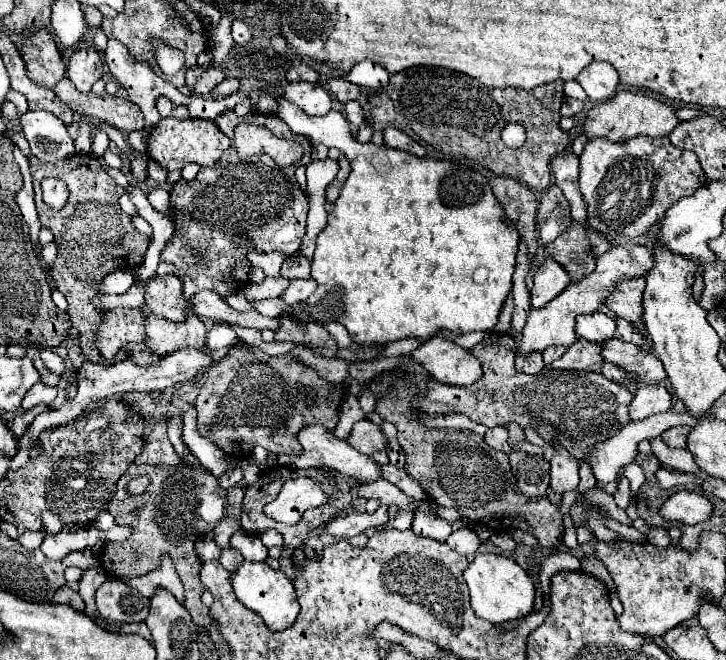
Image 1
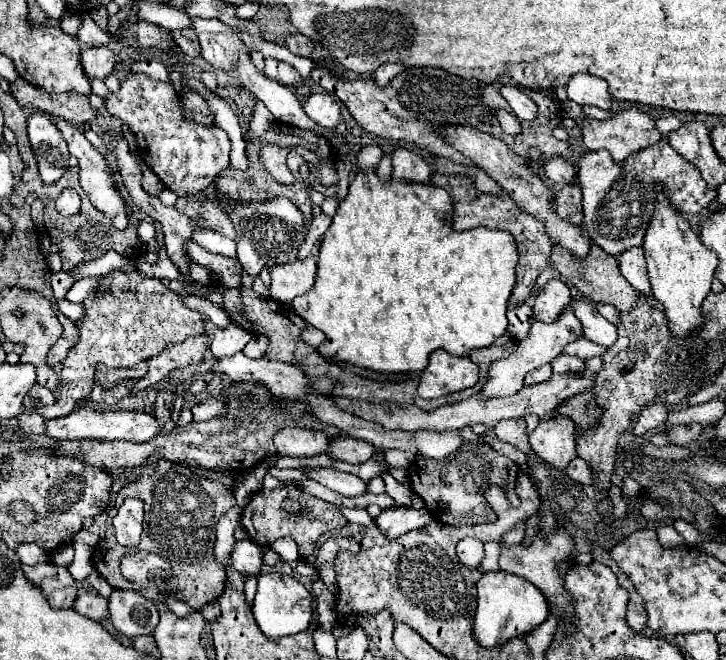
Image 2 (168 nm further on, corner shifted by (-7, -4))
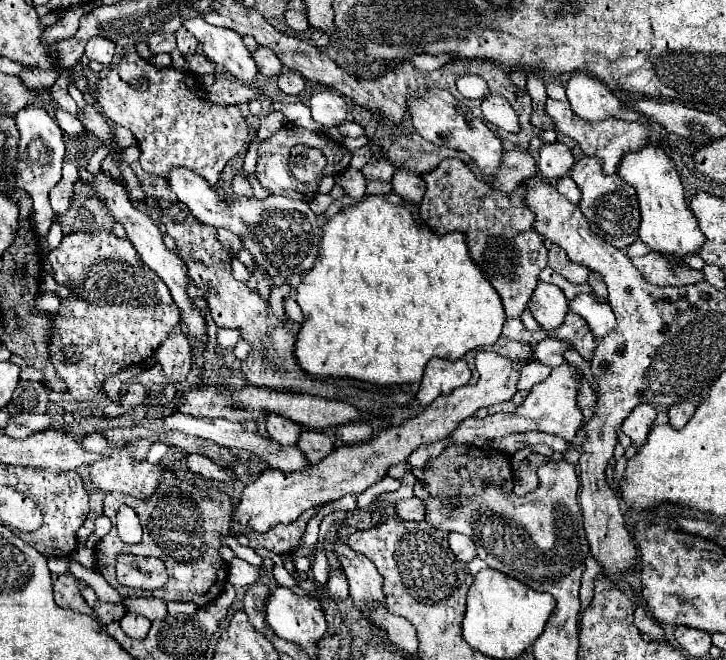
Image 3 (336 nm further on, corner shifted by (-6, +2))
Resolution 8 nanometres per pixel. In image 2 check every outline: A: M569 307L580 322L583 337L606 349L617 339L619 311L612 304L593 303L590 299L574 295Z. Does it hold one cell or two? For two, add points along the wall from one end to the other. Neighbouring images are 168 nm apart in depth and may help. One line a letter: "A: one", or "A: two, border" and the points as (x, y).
A: two, border (595, 303), (595, 309), (616, 325)

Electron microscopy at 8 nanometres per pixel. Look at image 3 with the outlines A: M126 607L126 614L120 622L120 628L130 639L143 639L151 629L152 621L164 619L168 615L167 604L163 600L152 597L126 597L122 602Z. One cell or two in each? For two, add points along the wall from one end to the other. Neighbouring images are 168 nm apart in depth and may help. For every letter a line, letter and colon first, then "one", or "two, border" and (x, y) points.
A: two, border (126, 611), (133, 610), (152, 620)

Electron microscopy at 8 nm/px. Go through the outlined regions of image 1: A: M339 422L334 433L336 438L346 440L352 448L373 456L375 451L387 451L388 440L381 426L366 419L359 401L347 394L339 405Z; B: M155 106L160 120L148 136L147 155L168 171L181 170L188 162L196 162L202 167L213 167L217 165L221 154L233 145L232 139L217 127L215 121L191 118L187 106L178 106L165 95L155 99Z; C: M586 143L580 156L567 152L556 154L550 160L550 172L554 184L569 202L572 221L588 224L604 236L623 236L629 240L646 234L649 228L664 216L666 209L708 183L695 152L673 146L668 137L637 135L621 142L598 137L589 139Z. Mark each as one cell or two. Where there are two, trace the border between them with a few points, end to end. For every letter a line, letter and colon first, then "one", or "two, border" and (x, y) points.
A: two, border (365, 419), (359, 419), (352, 426), (348, 437), (345, 439)
B: two, border (190, 117), (167, 116), (160, 119)
C: two, border (578, 156), (578, 185), (586, 204), (588, 223)

